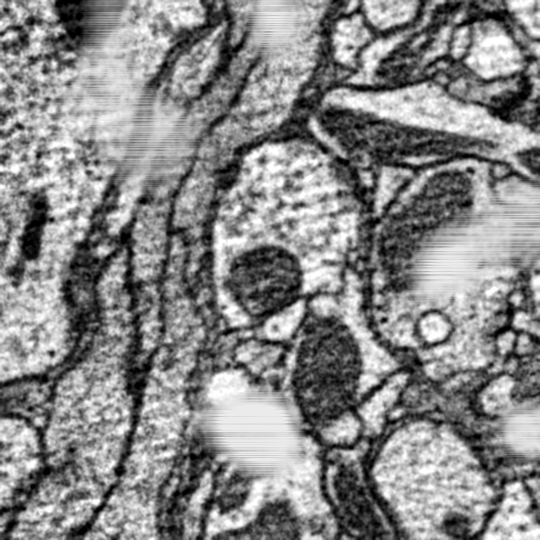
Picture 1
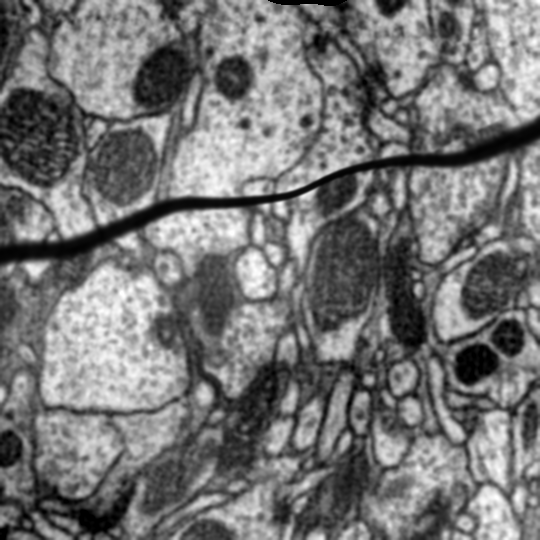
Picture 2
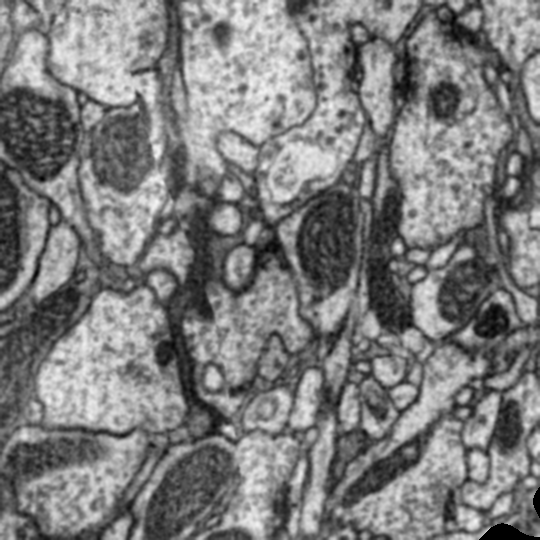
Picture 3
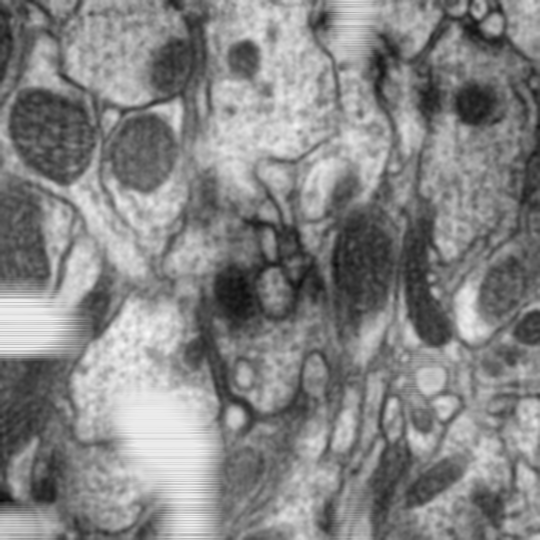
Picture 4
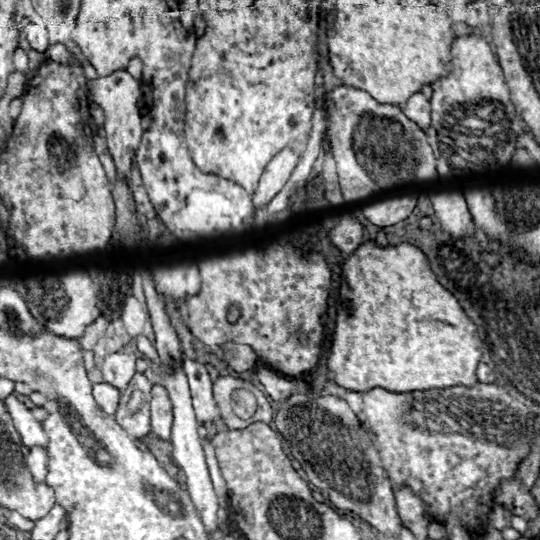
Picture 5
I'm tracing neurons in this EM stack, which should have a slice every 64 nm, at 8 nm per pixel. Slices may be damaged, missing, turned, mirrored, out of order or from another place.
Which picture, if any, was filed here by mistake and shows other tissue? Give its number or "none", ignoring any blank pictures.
1

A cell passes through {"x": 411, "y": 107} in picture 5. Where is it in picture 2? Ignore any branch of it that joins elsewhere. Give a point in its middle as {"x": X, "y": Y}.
{"x": 94, "y": 133}

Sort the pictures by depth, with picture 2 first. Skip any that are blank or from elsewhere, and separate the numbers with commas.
2, 4, 3, 5

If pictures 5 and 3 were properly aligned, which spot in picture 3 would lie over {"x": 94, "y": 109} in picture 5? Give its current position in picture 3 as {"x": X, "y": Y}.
{"x": 405, "y": 69}

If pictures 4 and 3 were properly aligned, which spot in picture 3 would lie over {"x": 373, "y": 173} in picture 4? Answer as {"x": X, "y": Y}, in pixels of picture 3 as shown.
{"x": 343, "y": 159}

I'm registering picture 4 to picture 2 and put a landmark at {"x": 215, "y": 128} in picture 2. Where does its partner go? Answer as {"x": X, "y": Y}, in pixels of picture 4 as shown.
{"x": 229, "y": 113}

